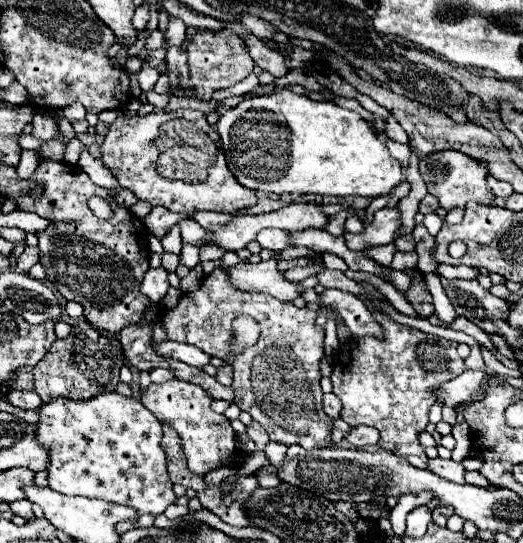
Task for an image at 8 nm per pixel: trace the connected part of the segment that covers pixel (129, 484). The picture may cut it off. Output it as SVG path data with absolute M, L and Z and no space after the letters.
M102 392L100 396L94 396L92 400L50 400L46 404L42 404L38 408L38 416L40 420L36 422L36 442L38 444L44 444L44 448L48 448L48 454L50 454L50 460L48 460L48 486L56 492L62 492L62 494L74 494L74 496L86 496L86 498L102 498L102 500L108 500L108 502L114 502L114 504L124 504L132 510L136 510L138 516L142 514L152 514L152 516L160 516L170 504L174 504L176 496L172 492L172 482L168 478L168 472L166 472L166 450L162 448L160 440L162 440L162 422L156 420L156 416L152 416L148 412L148 408L144 408L144 404L140 400L136 400L134 396L122 396L118 392Z

